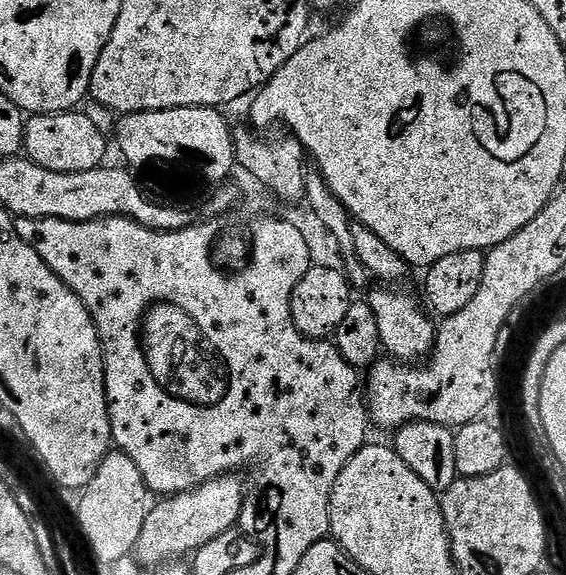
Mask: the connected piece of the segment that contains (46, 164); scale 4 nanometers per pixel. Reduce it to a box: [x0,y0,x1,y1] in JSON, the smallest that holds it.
[24,110,109,173]

